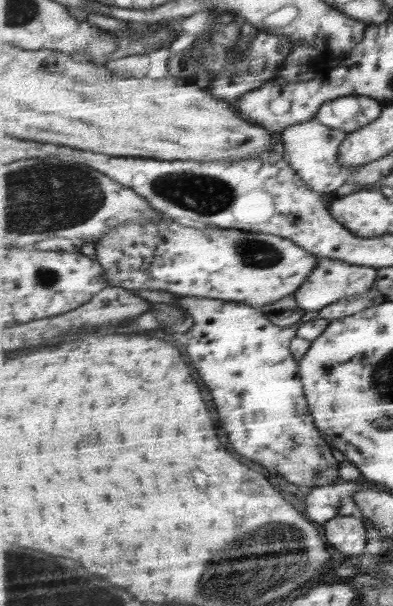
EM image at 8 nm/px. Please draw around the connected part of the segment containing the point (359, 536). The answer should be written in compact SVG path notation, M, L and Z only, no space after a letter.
M358 514L349 518L339 516L333 522L327 524L327 536L329 542L335 544L337 550L347 552L347 556L362 556L369 544L369 532L363 522L363 515Z

